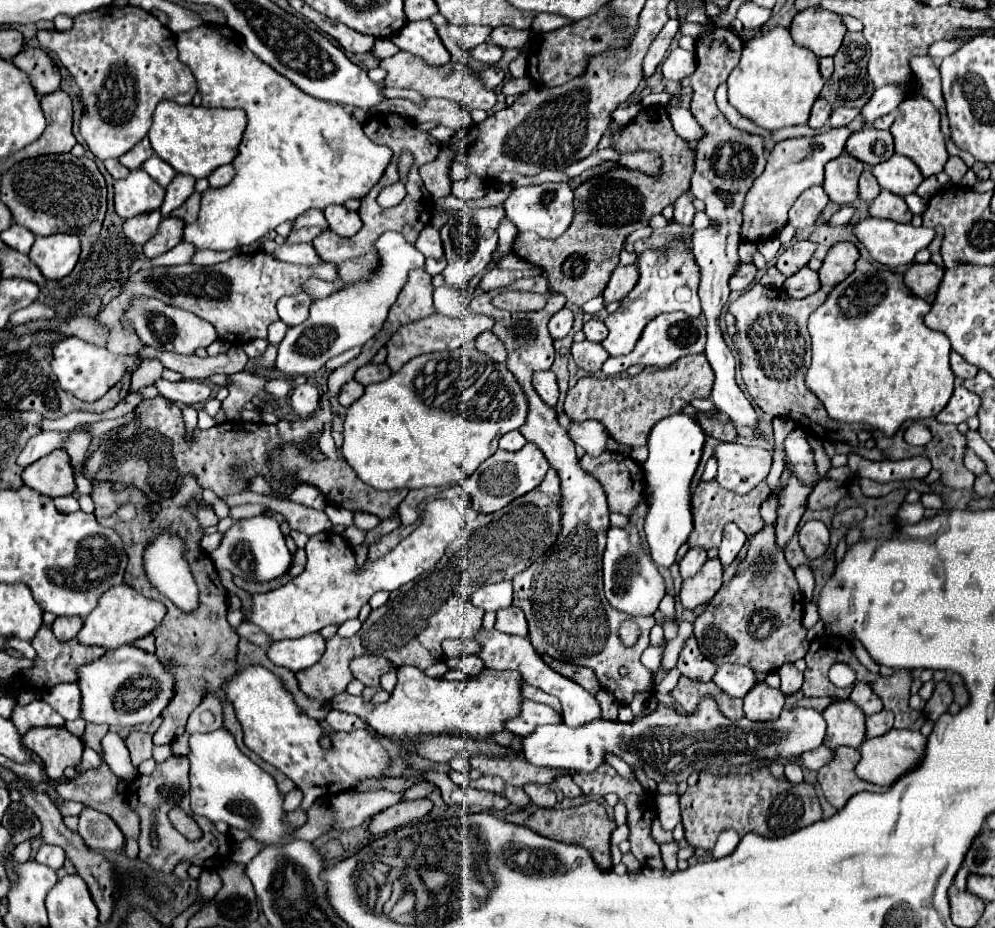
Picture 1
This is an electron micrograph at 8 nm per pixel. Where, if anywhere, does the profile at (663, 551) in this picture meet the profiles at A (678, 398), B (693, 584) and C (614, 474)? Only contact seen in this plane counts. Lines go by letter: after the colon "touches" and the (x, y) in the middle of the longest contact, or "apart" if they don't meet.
A: touches (657, 423)
B: apart
C: touches (644, 476)

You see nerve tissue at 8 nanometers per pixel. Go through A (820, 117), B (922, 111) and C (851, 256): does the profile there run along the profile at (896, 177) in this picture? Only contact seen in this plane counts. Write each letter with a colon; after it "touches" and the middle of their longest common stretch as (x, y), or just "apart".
A: apart
B: touches (912, 161)
C: apart

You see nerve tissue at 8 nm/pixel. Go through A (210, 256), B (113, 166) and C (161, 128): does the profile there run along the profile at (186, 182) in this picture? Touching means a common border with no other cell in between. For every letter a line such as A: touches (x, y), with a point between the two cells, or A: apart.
A: apart
B: apart
C: touches (187, 174)

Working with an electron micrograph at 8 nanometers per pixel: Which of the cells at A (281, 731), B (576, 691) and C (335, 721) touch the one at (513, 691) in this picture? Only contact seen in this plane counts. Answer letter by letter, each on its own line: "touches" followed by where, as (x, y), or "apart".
A: touches (373, 733)
B: touches (507, 669)
C: touches (355, 714)

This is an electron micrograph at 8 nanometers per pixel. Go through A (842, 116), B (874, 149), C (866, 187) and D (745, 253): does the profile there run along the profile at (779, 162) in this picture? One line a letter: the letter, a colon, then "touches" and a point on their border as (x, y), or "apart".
A: touches (836, 127)
B: touches (846, 141)
C: apart
D: touches (748, 241)

